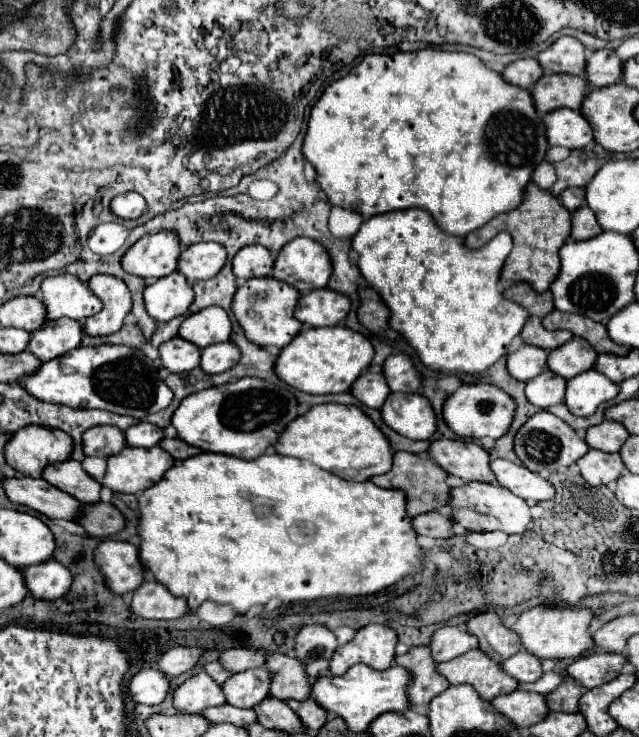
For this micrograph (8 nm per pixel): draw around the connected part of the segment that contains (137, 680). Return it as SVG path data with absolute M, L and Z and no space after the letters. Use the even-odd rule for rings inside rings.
M156 668L140 670L130 680L130 694L138 704L162 704L170 692L170 680Z

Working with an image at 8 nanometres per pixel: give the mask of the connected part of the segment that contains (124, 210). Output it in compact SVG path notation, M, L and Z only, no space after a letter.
M128 192L128 194L120 194L112 200L110 210L124 220L136 220L144 214L146 208L146 200L138 194L138 192Z

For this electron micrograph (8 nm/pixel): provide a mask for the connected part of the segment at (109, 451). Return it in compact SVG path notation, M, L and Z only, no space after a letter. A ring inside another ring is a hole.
M94 426L88 428L82 436L82 452L84 456L106 458L118 454L126 446L124 432L116 426Z

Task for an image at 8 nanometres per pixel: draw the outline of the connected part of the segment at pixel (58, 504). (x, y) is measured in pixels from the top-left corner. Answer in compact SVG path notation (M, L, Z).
M14 476L4 478L2 488L10 502L28 506L48 518L64 518L74 520L80 512L80 504L66 492L54 488L46 480L28 478L28 476Z

